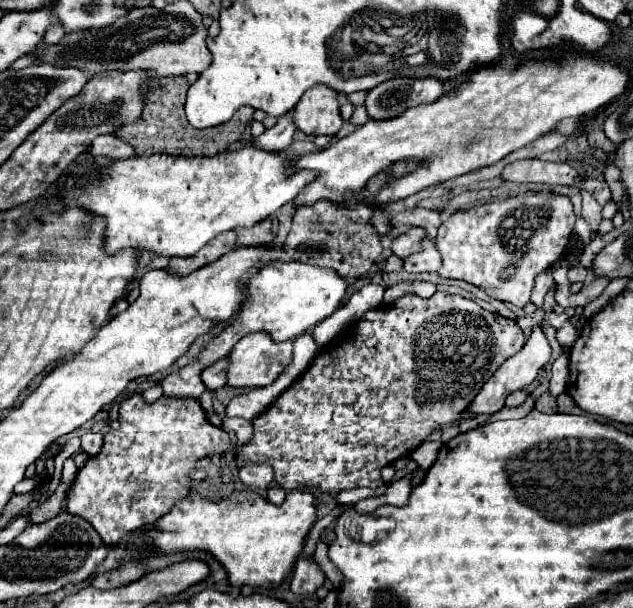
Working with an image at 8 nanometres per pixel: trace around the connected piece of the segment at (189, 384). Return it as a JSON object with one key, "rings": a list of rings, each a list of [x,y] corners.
{"rings":[[[300,261],[268,263],[256,275],[252,275],[246,283],[248,283],[246,285],[248,297],[238,317],[220,333],[220,337],[216,337],[204,347],[198,363],[182,367],[174,375],[168,375],[162,379],[164,395],[198,399],[206,391],[200,379],[200,371],[212,365],[214,361],[222,359],[224,355],[228,355],[230,349],[236,345],[236,341],[240,341],[244,335],[254,333],[254,331],[268,331],[274,341],[296,339],[298,335],[306,333],[322,319],[332,315],[344,301],[344,295],[348,293],[348,281],[342,275],[338,275],[334,269],[324,269],[324,267],[316,267],[316,265],[308,265]]]}

